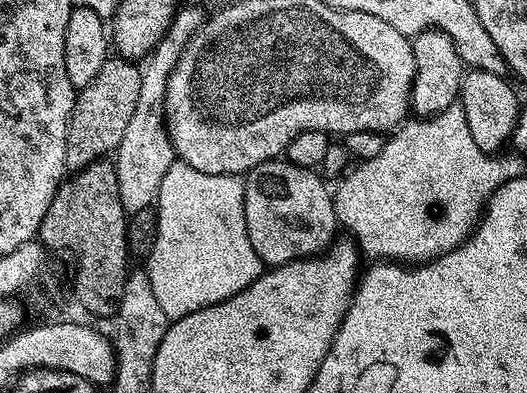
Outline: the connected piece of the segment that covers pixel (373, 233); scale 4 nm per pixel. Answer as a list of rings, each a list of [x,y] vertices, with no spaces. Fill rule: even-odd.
[[[456,102],[450,104],[448,108],[439,116],[430,118],[415,118],[410,122],[404,123],[394,134],[386,137],[381,154],[377,158],[369,158],[362,162],[356,163],[338,181],[333,192],[335,201],[335,218],[340,225],[343,224],[348,228],[350,235],[359,246],[360,253],[364,257],[372,256],[370,259],[375,262],[406,262],[408,265],[414,266],[420,262],[435,260],[439,256],[449,254],[455,248],[460,248],[466,243],[475,227],[479,224],[479,219],[483,216],[483,209],[486,208],[488,200],[492,194],[498,190],[503,184],[504,177],[499,176],[499,164],[495,161],[494,155],[488,154],[481,150],[481,146],[477,146],[477,142],[473,142],[473,133],[469,130],[469,118],[465,118],[465,110],[462,103]]]

